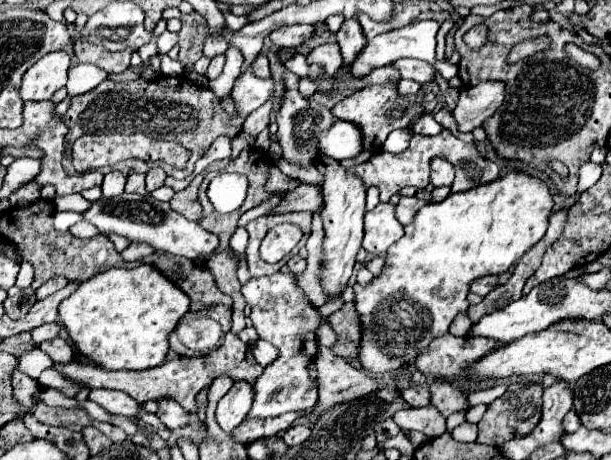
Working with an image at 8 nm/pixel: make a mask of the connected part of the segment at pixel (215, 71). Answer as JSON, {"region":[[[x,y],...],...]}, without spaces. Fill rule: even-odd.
{"region":[[[219,55],[215,59],[211,59],[211,65],[209,65],[209,71],[207,71],[207,79],[217,79],[223,71],[223,65],[225,65],[225,55]]]}

